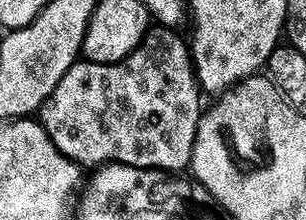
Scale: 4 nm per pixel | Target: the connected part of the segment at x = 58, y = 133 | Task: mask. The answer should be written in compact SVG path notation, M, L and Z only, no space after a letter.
M150 28L142 38L142 45L124 56L124 60L112 64L74 62L44 100L40 121L60 153L83 167L97 168L108 162L119 162L136 168L182 172L189 167L198 120L204 109L198 94L200 87L184 38L182 42L173 29Z

